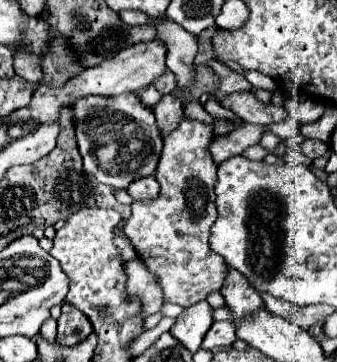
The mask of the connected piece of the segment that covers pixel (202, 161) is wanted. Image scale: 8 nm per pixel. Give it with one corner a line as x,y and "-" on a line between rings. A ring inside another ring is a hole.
182,117
180,125
176,131
172,131
164,139
162,147
162,157
158,161
156,169
156,179
160,183
160,193
154,201
134,201
132,203
132,217
126,223
124,233
132,241
138,257
146,263
146,267
160,279
162,291
166,295
168,303
178,303
182,307
190,307
202,299
208,297
208,293
218,291
222,287
222,281
226,277
226,261
222,255
214,253
208,243
210,227
216,221
216,195
214,195
214,185
216,185
216,163
212,161
208,153
208,145
212,141
212,127
198,123
198,121
188,121

